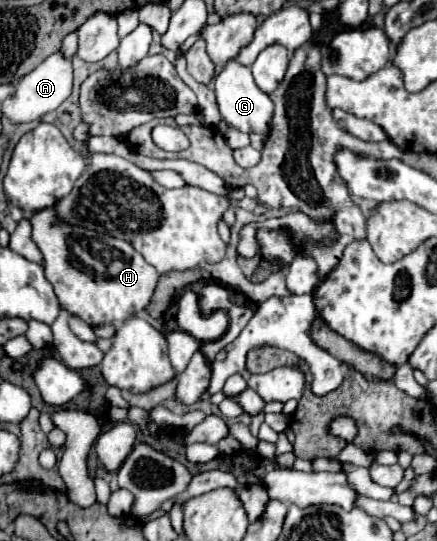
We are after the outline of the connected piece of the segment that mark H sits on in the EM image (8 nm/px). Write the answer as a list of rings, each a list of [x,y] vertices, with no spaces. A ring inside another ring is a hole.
[[[55,207],[35,211],[29,221],[33,227],[31,237],[43,253],[45,277],[55,287],[55,295],[67,313],[91,327],[101,327],[125,321],[147,307],[159,275],[127,241],[83,229],[81,225],[69,225],[59,219]]]

